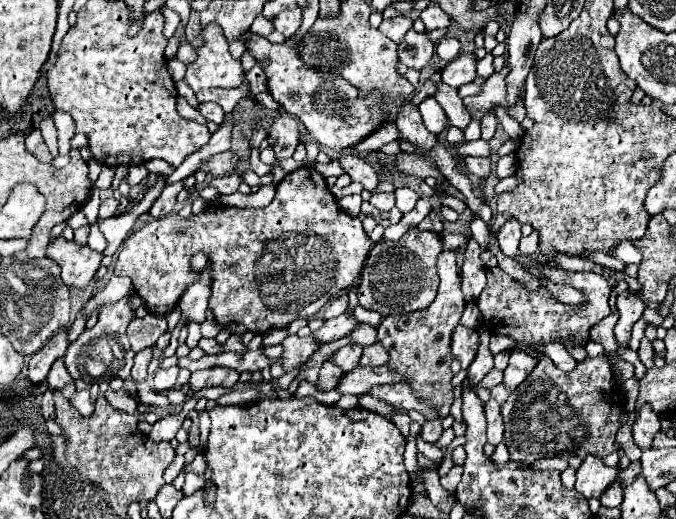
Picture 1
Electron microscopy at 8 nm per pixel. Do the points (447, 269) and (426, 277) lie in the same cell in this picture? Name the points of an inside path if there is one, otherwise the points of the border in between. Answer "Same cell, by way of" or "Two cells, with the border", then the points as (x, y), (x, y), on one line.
Two cells, with the border (383, 317), (419, 311), (428, 307), (434, 301), (439, 287), (436, 261), (437, 256), (443, 250)

